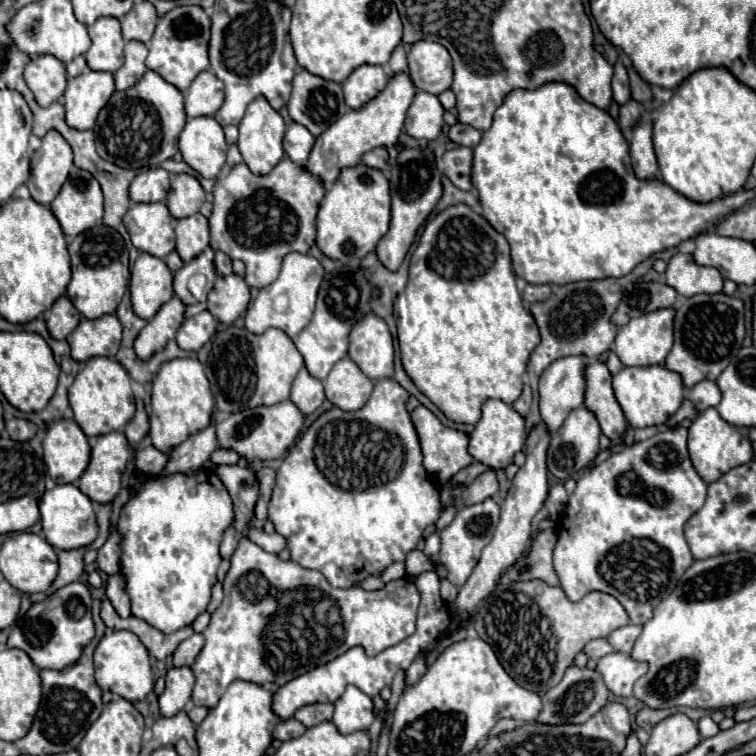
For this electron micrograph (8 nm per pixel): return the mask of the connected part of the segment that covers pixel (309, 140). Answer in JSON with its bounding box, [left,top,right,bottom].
[283,124,313,164]

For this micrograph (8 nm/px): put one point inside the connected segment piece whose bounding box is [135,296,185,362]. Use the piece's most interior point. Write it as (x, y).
(161, 328)

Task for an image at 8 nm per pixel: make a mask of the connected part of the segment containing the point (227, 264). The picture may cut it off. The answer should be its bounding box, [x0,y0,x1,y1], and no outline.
[215,250,233,276]

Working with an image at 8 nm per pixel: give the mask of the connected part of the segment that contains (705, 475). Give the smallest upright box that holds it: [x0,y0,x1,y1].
[689,408,753,484]

